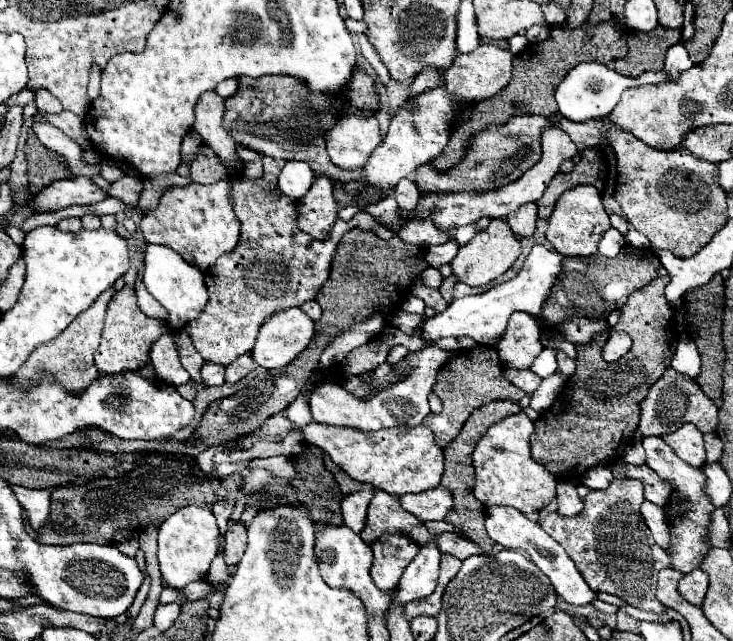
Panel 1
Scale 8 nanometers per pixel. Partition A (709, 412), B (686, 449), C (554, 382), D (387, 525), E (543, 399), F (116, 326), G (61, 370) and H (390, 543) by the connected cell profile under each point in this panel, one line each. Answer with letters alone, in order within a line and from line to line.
A
B
C E
D
F
G
H

